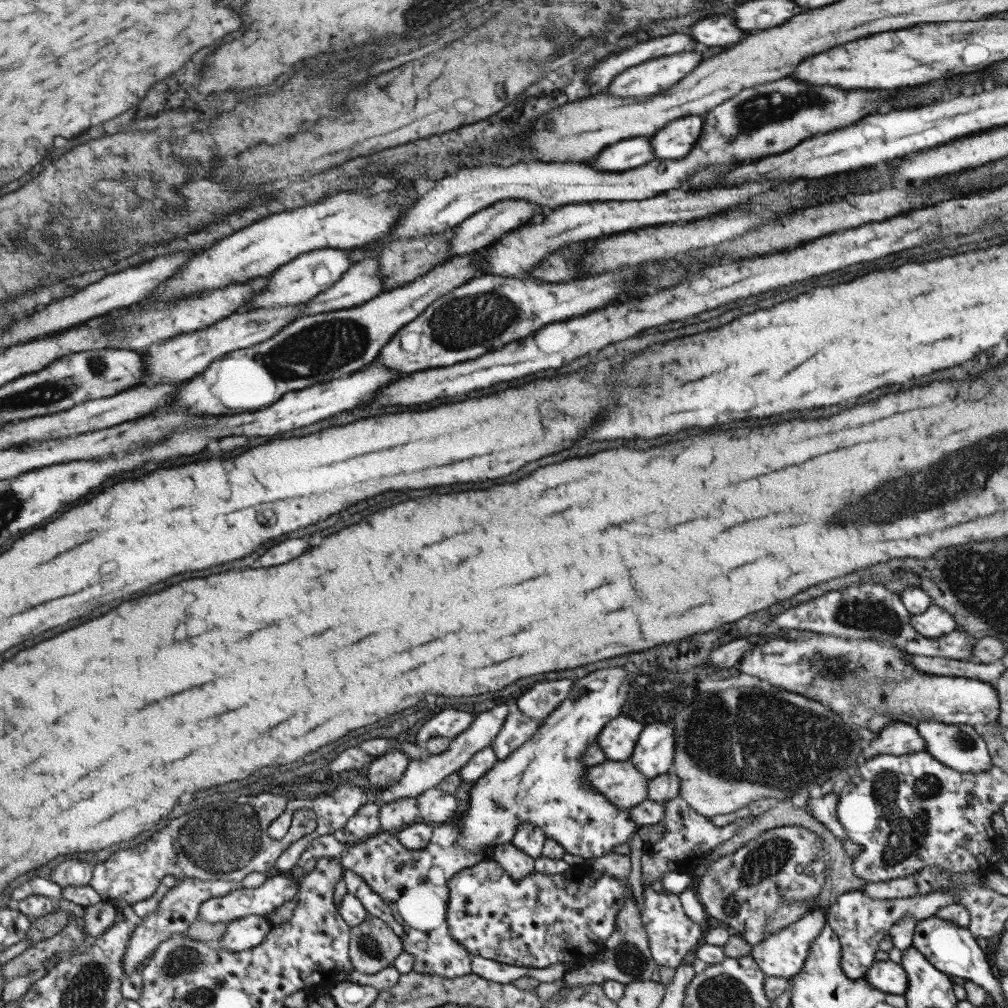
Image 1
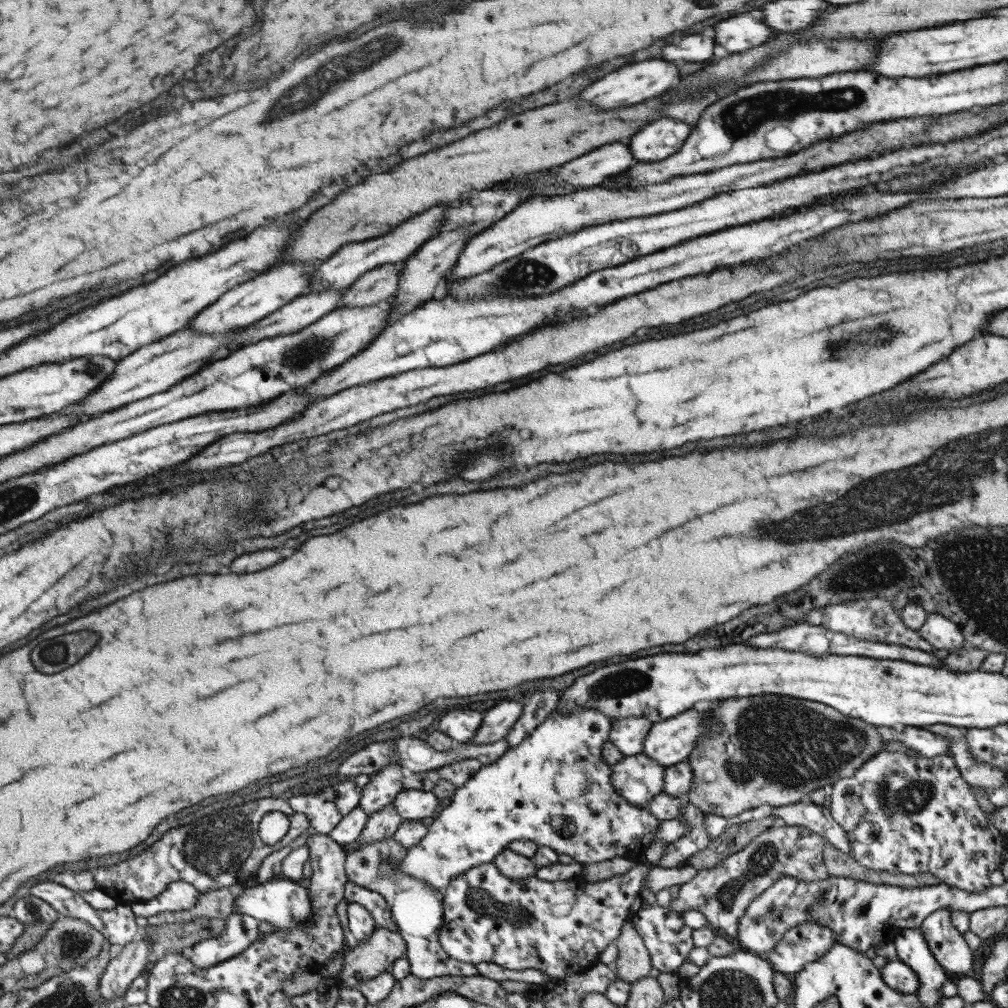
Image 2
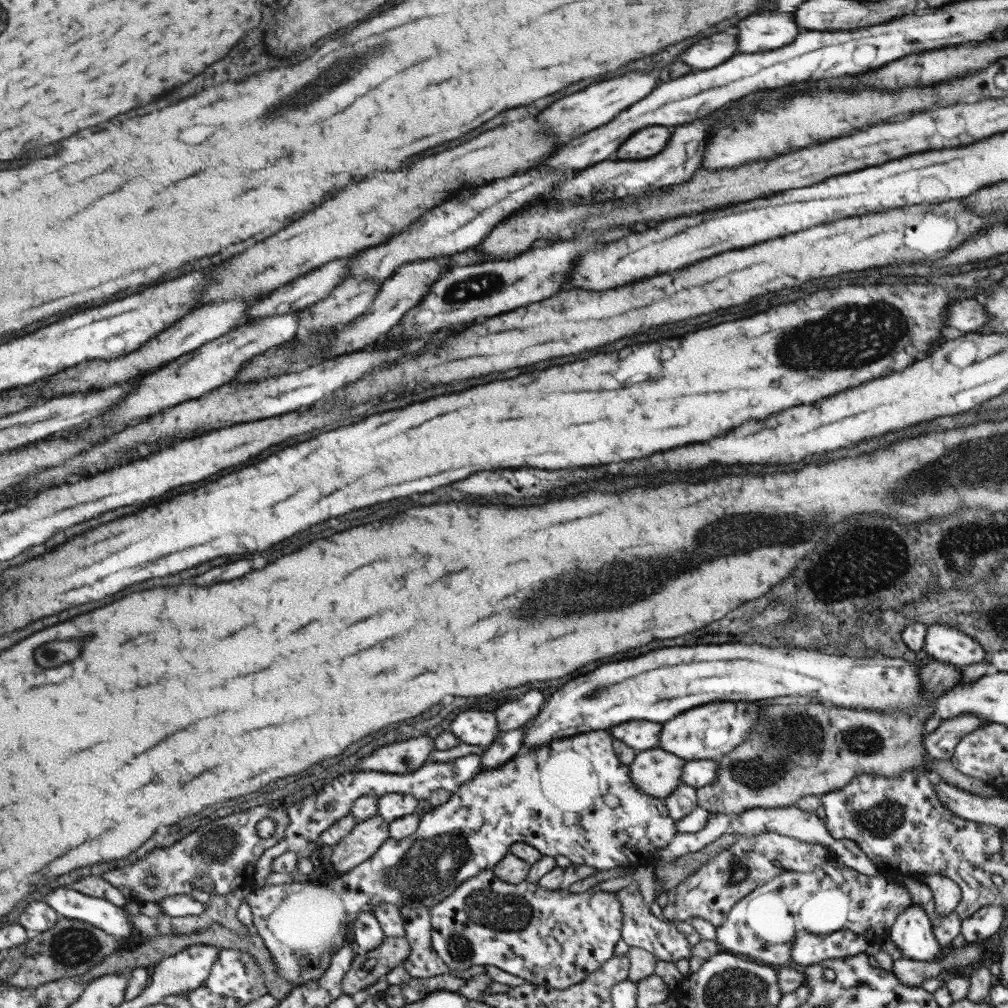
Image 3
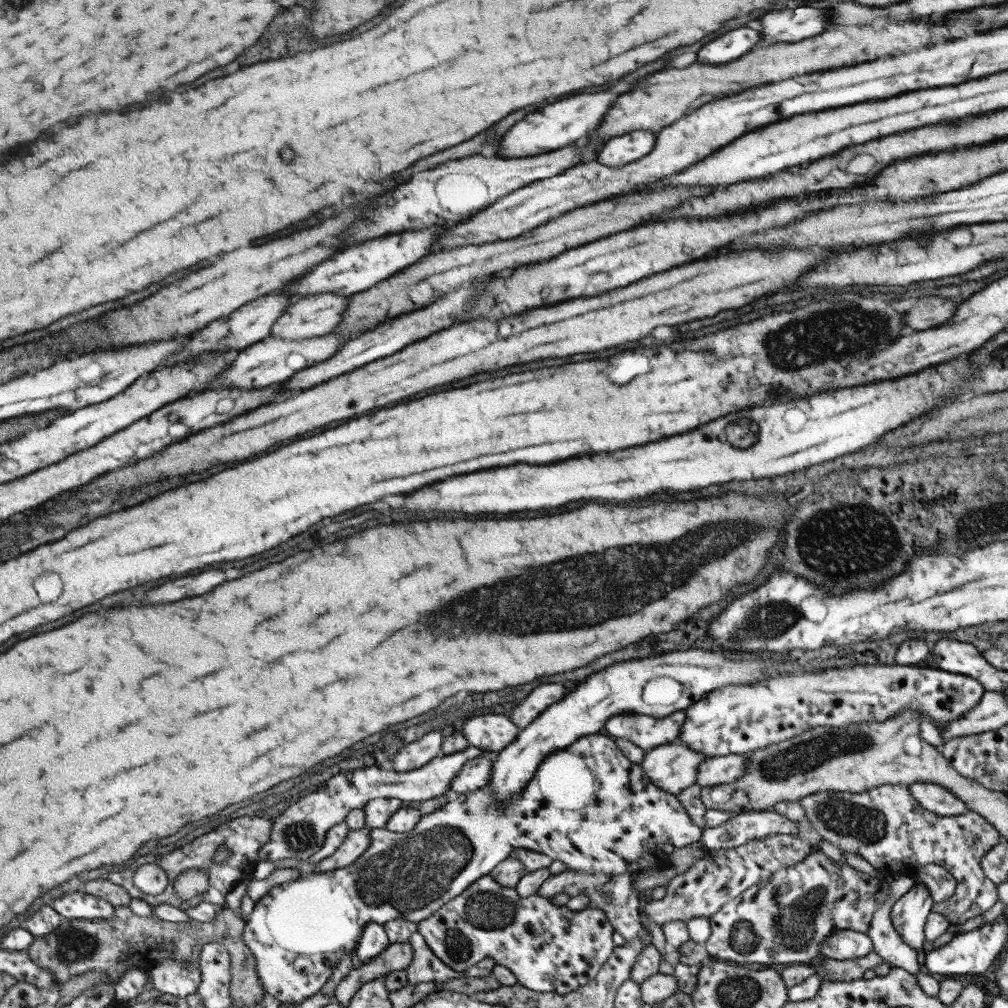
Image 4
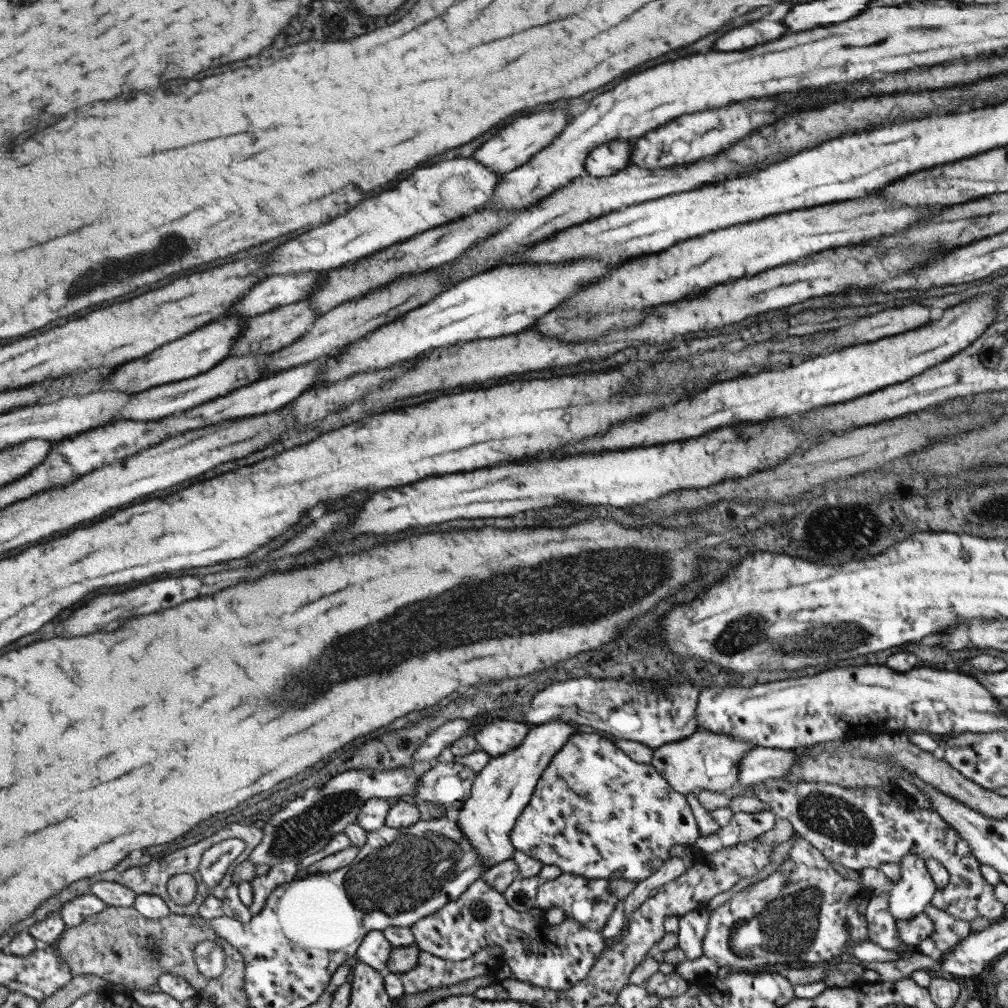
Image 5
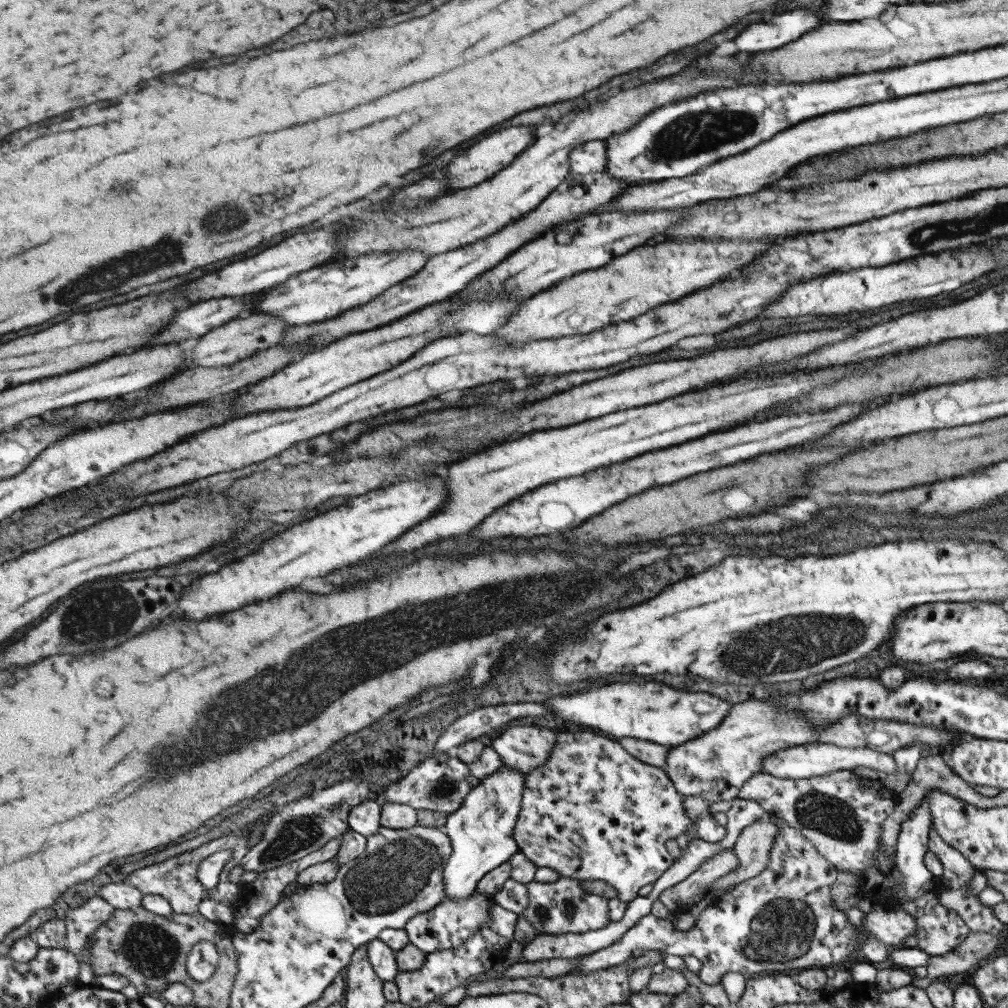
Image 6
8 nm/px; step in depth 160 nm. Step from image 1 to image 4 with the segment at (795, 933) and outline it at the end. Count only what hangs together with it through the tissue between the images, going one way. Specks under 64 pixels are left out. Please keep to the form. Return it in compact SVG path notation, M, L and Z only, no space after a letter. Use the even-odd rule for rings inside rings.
M842 930L821 941L820 954L825 959L851 960L873 951L870 938L865 933Z

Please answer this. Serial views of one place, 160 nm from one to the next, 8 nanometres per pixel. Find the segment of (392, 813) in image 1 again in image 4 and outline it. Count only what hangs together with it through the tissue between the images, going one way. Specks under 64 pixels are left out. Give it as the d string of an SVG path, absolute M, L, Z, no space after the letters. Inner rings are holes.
M364 826L359 830L349 831L345 840L343 840L330 855L327 855L323 860L314 863L313 872L327 872L351 865L352 862L368 847L369 829L371 828Z

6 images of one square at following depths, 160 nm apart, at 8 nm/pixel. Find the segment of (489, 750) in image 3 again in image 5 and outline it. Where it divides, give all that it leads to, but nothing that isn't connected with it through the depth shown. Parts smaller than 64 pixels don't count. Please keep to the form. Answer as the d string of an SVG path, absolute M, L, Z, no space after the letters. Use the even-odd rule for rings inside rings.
M433 761L418 776L416 802L441 806L448 813L456 813L462 802L470 795L470 786L475 778L473 770L453 761Z

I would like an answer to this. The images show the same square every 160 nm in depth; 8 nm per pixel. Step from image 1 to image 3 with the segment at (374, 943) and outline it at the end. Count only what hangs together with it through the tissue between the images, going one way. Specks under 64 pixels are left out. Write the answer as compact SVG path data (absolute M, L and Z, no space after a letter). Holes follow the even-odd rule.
M384 936L382 943L370 951L356 951L349 969L340 981L342 995L351 997L371 987L393 968L402 965L410 953L405 937Z

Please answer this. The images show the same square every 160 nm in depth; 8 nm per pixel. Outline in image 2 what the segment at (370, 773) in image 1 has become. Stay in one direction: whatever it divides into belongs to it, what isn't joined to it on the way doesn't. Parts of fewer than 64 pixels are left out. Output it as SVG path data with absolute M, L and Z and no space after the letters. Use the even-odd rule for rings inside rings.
M387 764L379 773L369 777L367 784L358 791L357 805L365 814L370 815L392 804L395 795L403 790L403 774L405 772L398 764Z

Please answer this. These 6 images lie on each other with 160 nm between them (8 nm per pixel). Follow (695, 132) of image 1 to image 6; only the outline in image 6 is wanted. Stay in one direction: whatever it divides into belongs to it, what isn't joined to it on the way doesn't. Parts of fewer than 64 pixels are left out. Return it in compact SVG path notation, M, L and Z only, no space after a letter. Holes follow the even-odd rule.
M601 140L585 141L574 146L567 157L568 172L575 175L591 174L604 170L605 143Z

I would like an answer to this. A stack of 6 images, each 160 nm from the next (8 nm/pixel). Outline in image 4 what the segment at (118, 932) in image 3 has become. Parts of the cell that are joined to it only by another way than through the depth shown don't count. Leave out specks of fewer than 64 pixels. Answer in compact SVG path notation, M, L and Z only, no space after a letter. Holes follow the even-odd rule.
M81 890L66 894L53 903L53 908L71 919L106 919L112 917L114 907L106 900L83 893Z

